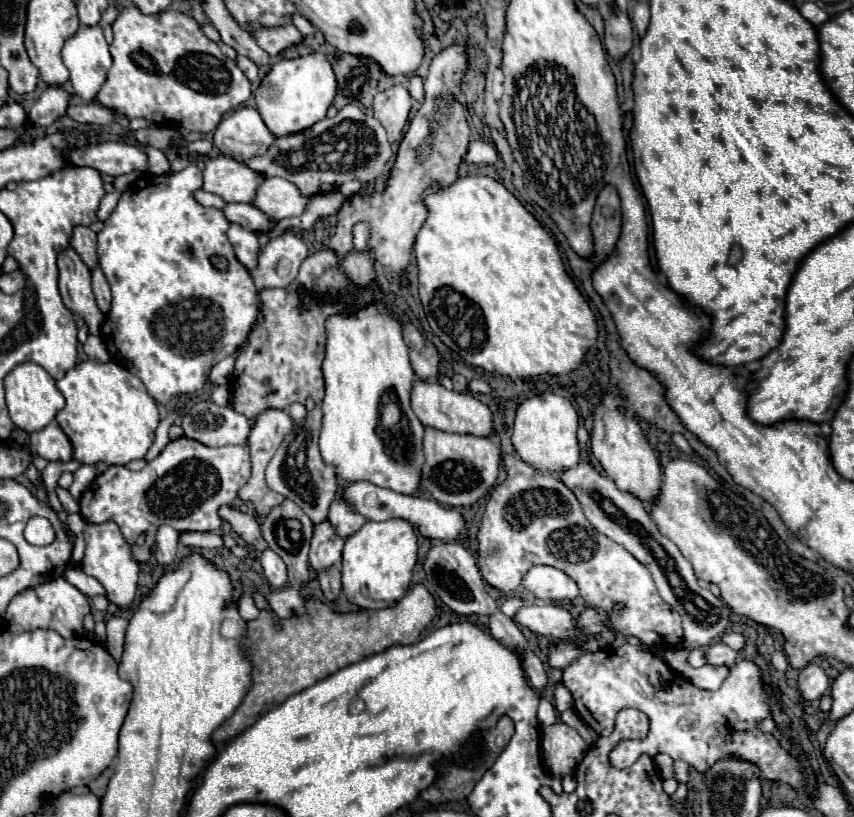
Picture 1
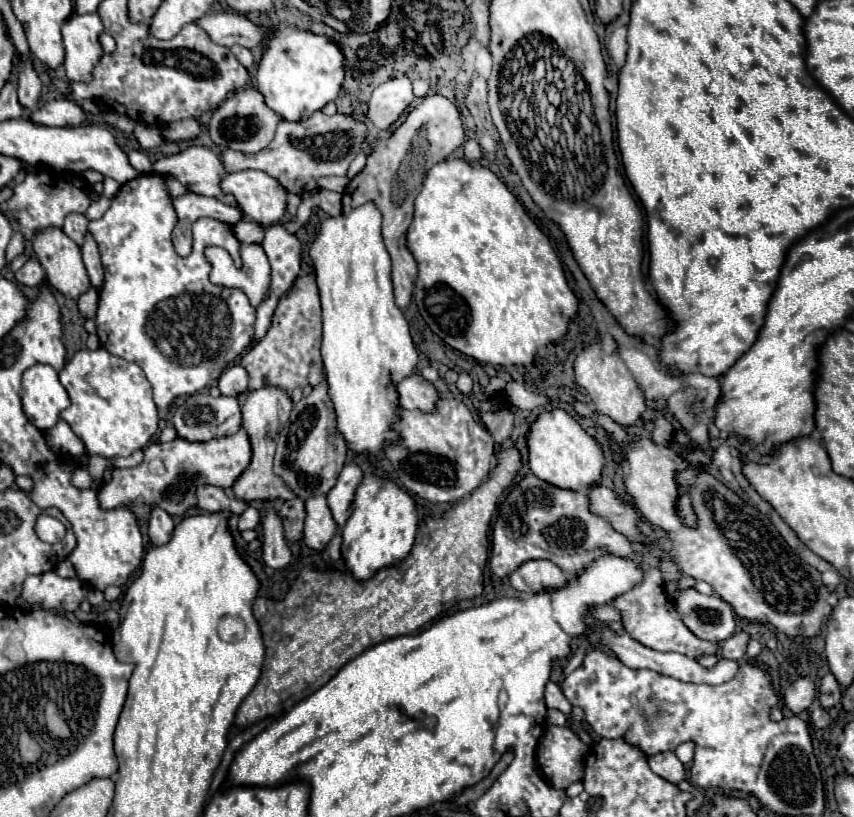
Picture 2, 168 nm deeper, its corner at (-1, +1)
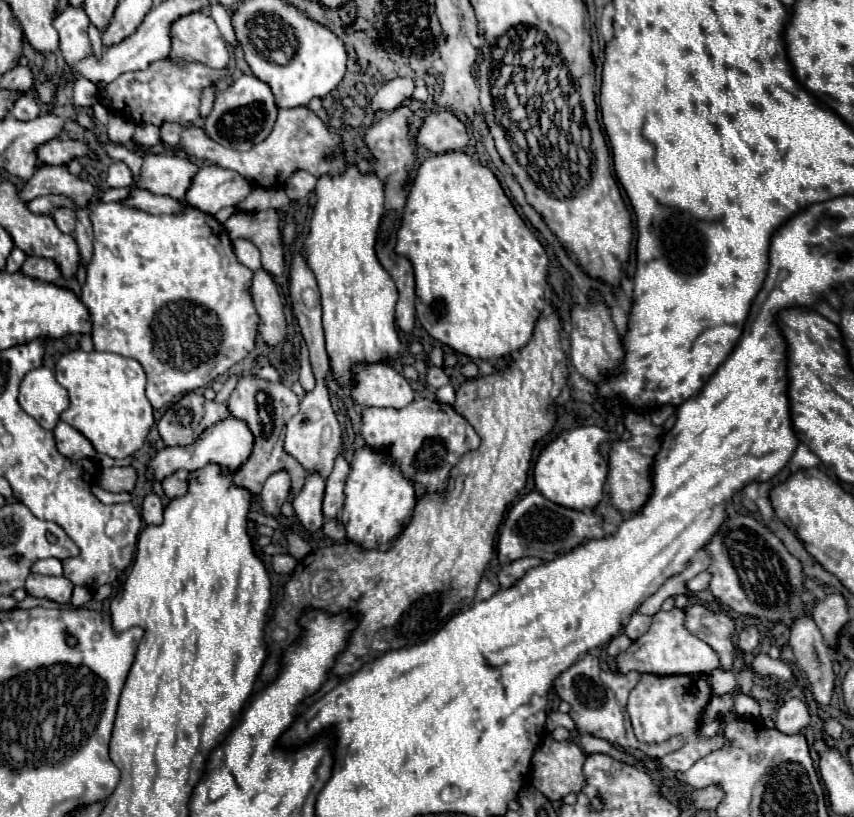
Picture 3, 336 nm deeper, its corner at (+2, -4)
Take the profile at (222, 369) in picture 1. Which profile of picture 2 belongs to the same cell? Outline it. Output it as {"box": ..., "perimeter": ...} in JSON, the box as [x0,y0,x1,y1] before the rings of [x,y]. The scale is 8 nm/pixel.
{"box":[245,225,301,353],"perimeter":[[[273,225],[273,227],[267,229],[265,239],[263,239],[263,249],[265,249],[265,253],[267,253],[267,257],[269,257],[269,263],[271,263],[271,285],[269,285],[269,293],[267,293],[265,301],[261,301],[259,307],[255,309],[255,311],[257,311],[255,335],[253,335],[253,343],[245,349],[245,353],[247,353],[255,343],[259,343],[259,341],[265,337],[265,333],[267,333],[267,329],[269,329],[269,323],[271,323],[271,317],[273,317],[273,311],[275,311],[275,307],[277,307],[279,297],[281,297],[283,293],[287,293],[287,289],[293,285],[293,281],[297,279],[297,275],[299,275],[299,271],[301,271],[301,243],[299,243],[299,239],[297,239],[293,233],[289,233],[283,225]]]}

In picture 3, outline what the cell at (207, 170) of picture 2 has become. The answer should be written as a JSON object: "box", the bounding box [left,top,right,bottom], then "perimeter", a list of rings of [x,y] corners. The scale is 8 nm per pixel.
{"box":[136,154,198,198],"perimeter":[[[146,154],[136,186],[152,194],[164,194],[170,198],[184,198],[192,176],[198,166],[188,158],[174,154]]]}

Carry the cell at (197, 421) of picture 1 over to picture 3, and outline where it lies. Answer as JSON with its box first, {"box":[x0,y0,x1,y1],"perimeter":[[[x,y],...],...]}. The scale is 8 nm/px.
{"box":[158,392,228,446],"perimeter":[[[188,392],[164,412],[158,422],[158,432],[166,446],[186,446],[192,444],[204,428],[228,416],[226,404],[216,404],[202,394]]]}

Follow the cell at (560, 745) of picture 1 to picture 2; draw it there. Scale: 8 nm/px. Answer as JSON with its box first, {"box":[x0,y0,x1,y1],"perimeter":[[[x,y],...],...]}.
{"box":[537,725,589,789],"perimeter":[[[549,725],[537,747],[537,763],[539,763],[545,779],[555,789],[567,789],[571,783],[583,779],[583,761],[585,761],[587,753],[589,753],[589,747],[577,737],[577,733],[571,727]]]}

